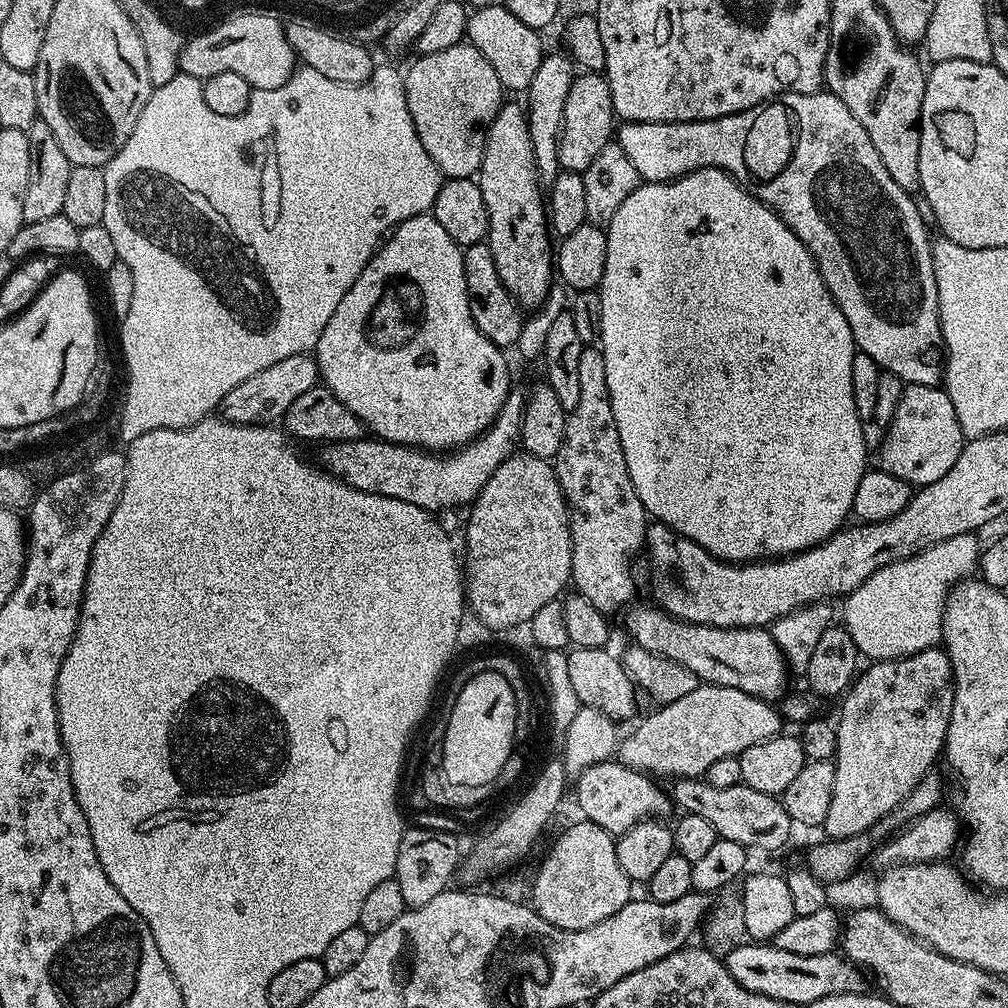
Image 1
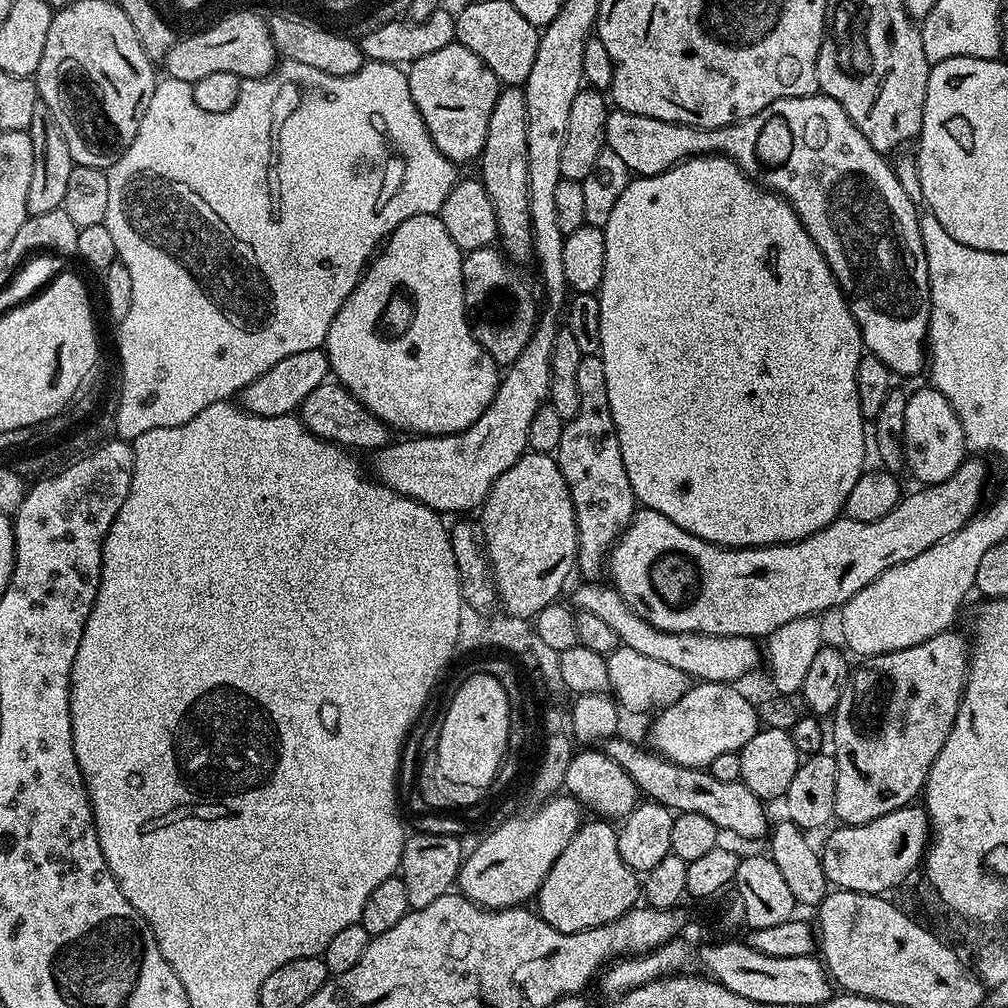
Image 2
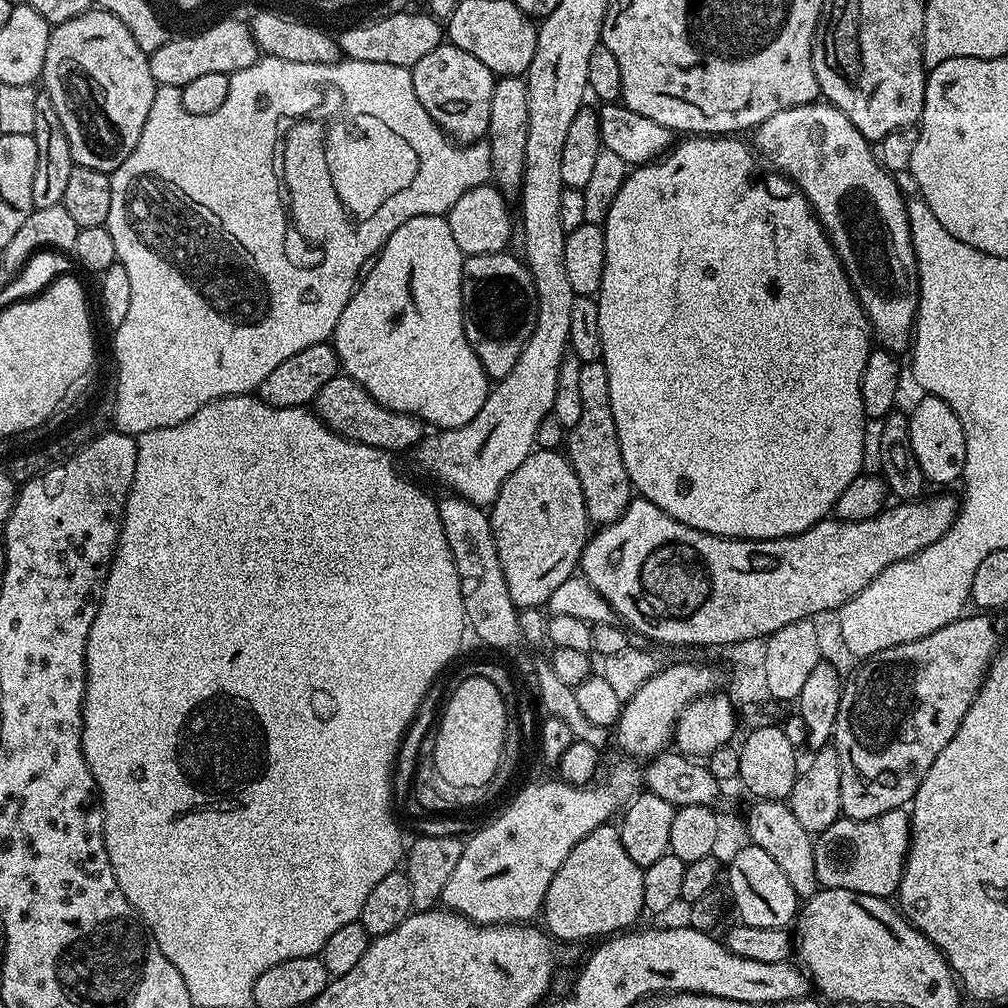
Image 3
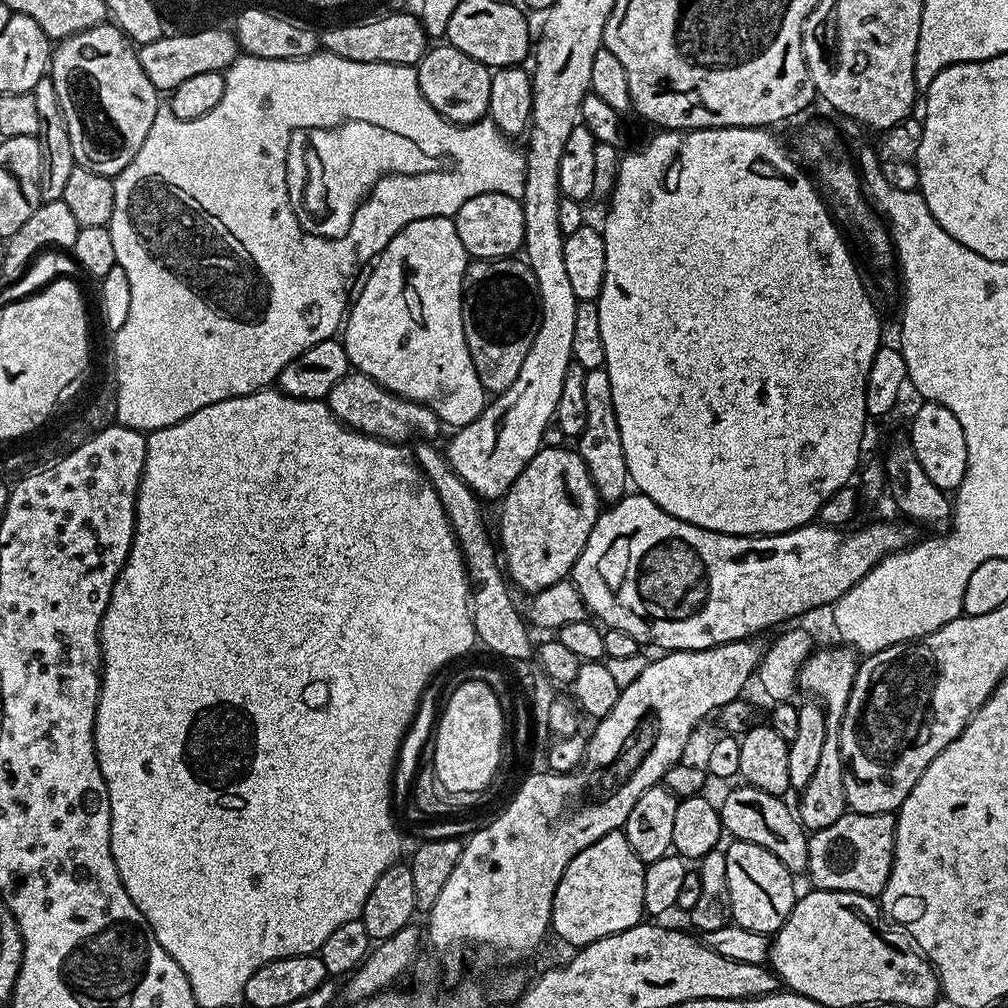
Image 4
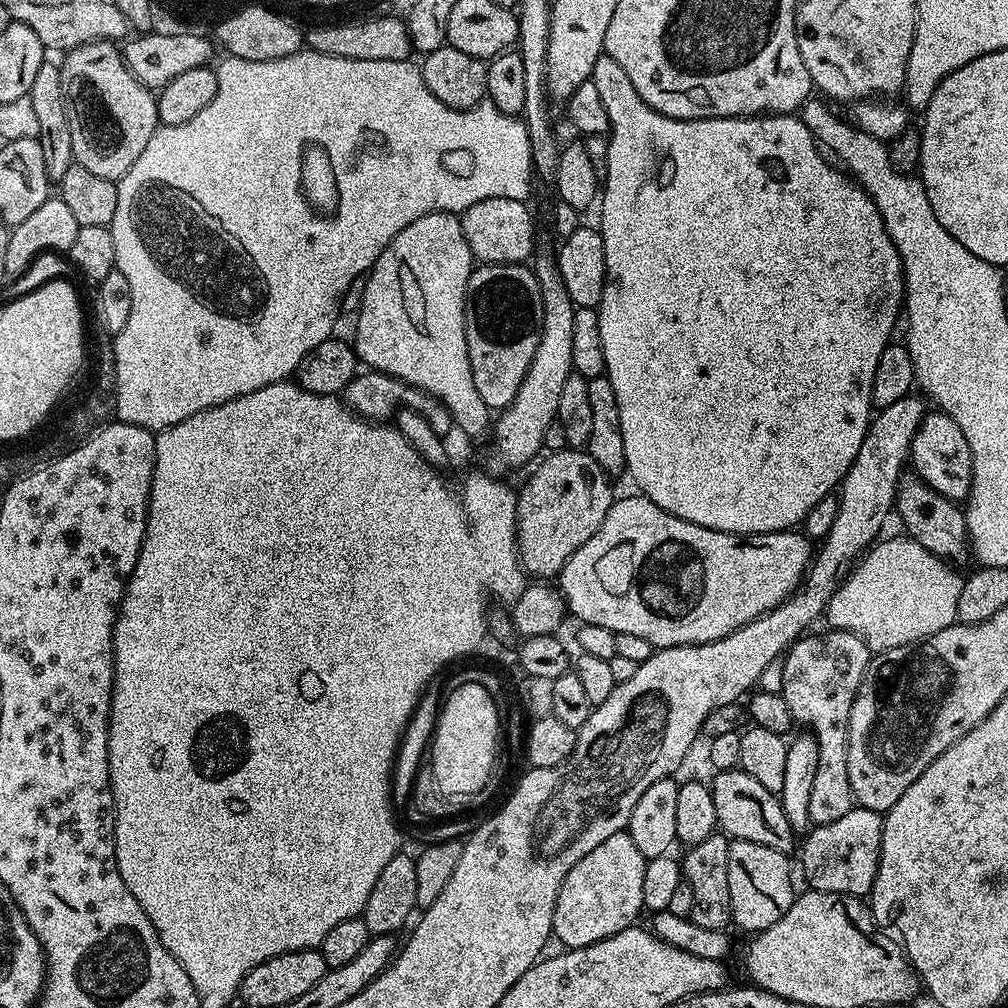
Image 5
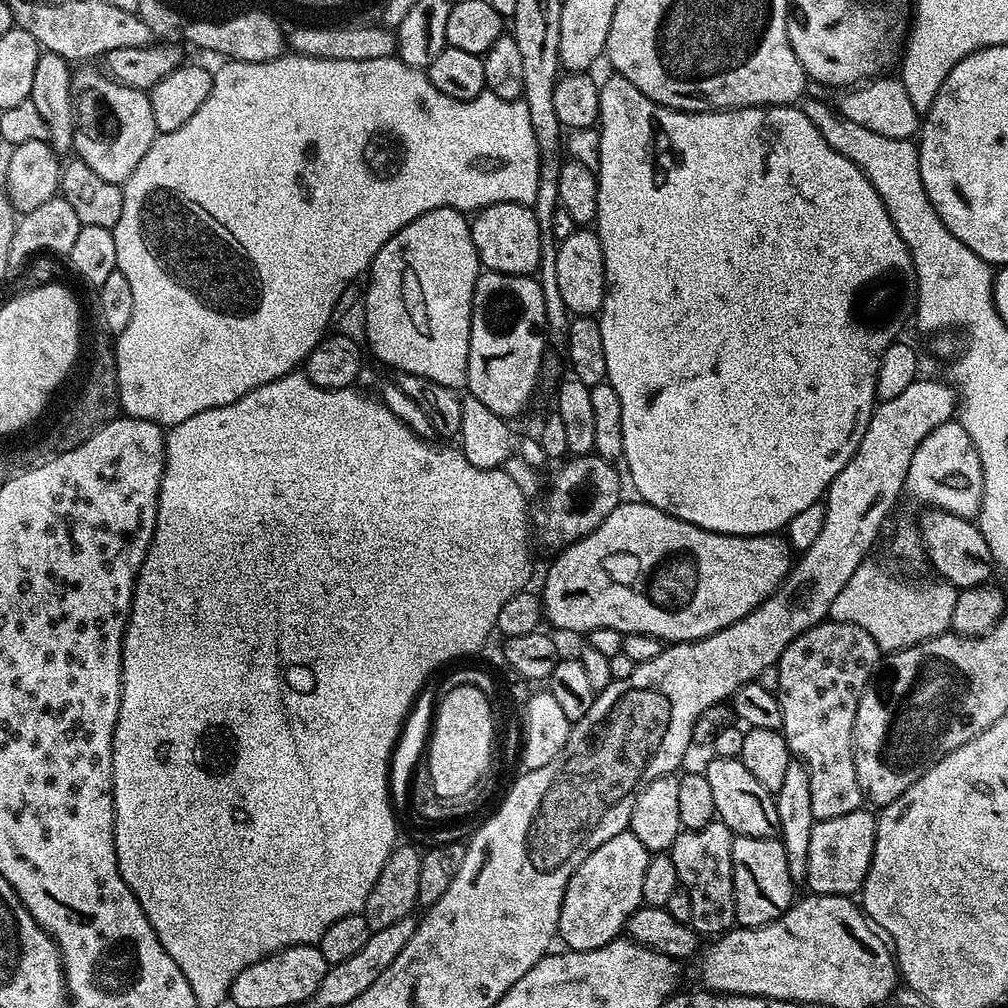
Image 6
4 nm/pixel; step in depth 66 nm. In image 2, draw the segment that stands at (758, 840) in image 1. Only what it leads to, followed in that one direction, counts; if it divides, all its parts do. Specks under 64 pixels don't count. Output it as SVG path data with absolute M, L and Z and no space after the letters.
M617 734L606 740L602 751L608 758L613 758L618 766L622 766L624 772L630 774L643 797L678 814L705 815L720 831L730 832L746 840L763 839L767 835L770 828L770 819L768 820L765 810L767 807L744 783L721 782L709 774L707 769L684 767L664 759L656 752L645 754L640 747L622 737L623 735Z

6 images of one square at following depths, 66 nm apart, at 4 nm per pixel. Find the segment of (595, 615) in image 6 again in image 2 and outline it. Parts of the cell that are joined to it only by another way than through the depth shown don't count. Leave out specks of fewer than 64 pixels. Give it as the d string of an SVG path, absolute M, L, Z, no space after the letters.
M966 458L950 478L917 487L917 492L909 496L907 493L886 518L866 521L838 518L814 534L801 536L798 542L771 544L765 548L723 548L711 544L682 530L682 526L674 526L666 514L640 506L607 553L606 572L612 575L611 587L624 599L626 606L658 630L767 638L786 622L843 606L858 590L870 586L870 582L895 564L918 558L922 550L930 550L930 546L962 530L982 508L980 499L988 484L988 468L980 460L983 459Z

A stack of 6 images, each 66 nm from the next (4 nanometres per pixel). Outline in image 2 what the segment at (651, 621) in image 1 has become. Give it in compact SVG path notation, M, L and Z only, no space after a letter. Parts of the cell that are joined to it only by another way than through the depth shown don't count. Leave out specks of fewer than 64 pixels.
M580 582L573 594L571 603L579 611L595 614L602 618L610 630L614 630L617 641L623 647L636 651L638 654L646 654L649 658L655 658L657 662L667 662L677 670L682 670L689 678L695 678L703 682L709 680L715 684L735 682L747 672L757 671L756 664L760 658L756 653L757 641L751 636L707 636L697 632L663 632L650 622L638 618L634 610L626 606L623 598L616 593L615 588L600 582Z

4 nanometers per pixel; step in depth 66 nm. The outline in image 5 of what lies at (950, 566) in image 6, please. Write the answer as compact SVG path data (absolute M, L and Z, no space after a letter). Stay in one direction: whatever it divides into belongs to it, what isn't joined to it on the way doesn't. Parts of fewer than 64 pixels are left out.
M905 470L898 478L896 487L895 515L904 519L904 528L911 539L926 546L939 560L947 560L960 566L967 556L970 556L970 541L968 527L964 517L964 508L957 501L938 494L914 470Z

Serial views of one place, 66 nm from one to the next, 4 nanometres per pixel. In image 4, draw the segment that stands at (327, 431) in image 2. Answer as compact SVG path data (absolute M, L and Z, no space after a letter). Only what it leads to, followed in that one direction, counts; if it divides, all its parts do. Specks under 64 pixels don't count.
M349 370L334 385L334 390L330 390L326 397L326 403L334 418L344 427L391 444L404 446L413 438L417 441L435 441L436 435L442 431L438 414L434 414L430 406L396 396L378 382L374 382L374 378L355 370Z

